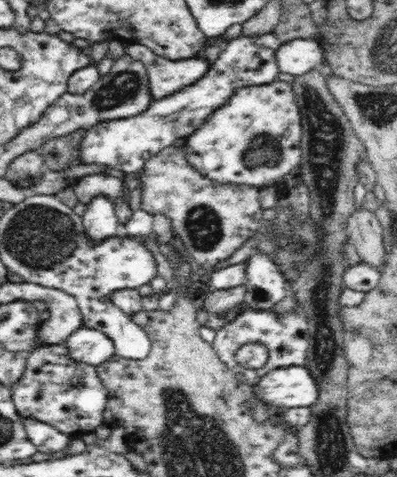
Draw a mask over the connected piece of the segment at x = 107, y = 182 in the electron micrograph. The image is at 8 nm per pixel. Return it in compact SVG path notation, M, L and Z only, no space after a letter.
M90 174L74 180L71 186L77 199L84 204L98 195L105 195L114 202L123 189L123 180L105 174Z

